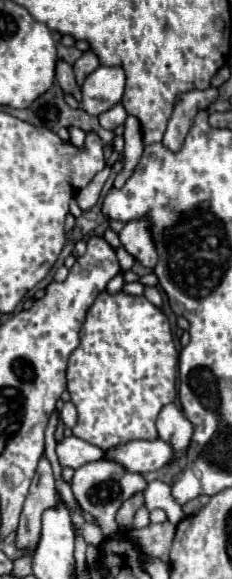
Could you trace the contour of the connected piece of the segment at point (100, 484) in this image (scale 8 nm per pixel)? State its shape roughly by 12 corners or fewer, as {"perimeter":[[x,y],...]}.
{"perimeter":[[106,459],[74,471],[72,491],[98,525],[118,535],[114,515],[146,489],[140,473]]}

